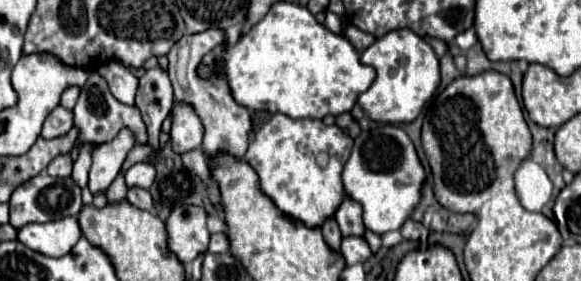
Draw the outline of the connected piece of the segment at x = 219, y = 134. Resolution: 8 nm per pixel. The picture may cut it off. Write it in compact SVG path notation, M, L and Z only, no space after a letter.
M211 27L207 31L195 33L195 35L183 35L169 51L169 77L175 89L175 101L181 103L191 103L197 111L197 115L203 121L205 127L205 137L203 137L203 145L201 149L207 155L215 155L217 151L227 151L233 153L237 157L243 157L247 151L247 143L249 143L249 131L251 131L251 115L247 111L247 107L239 105L229 87L227 87L227 77L225 77L225 61L217 59L213 71L209 73L209 77L201 77L199 75L199 65L203 61L203 57L207 53L211 53L215 47L221 47L227 43L227 35L223 29Z

